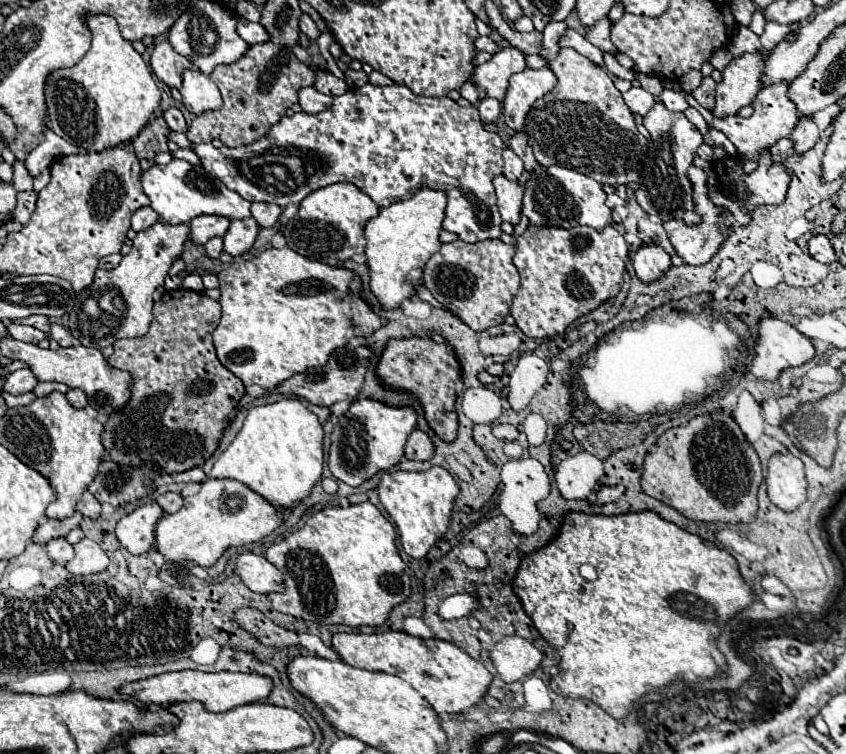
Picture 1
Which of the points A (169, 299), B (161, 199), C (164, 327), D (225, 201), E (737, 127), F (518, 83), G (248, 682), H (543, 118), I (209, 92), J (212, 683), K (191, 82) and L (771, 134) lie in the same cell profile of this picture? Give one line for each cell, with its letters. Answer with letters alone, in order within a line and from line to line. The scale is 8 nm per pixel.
A C
B D
E L
F
G J
H
I K

